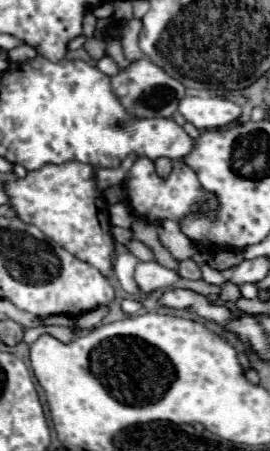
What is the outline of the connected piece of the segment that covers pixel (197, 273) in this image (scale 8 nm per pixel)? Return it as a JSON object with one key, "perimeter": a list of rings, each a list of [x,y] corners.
{"perimeter":[[[187,257],[187,259],[179,261],[179,275],[183,279],[201,279],[201,269],[197,267],[197,263],[191,257]]]}

